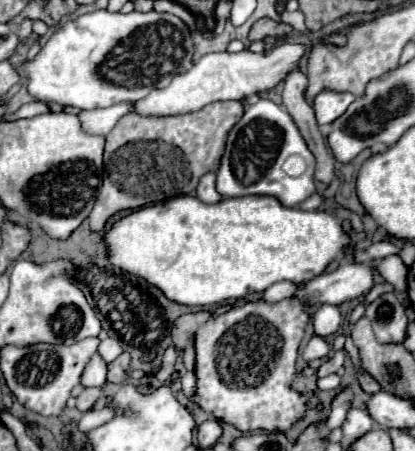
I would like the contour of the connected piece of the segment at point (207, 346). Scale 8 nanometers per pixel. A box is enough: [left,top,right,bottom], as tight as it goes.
[172,299,310,433]

